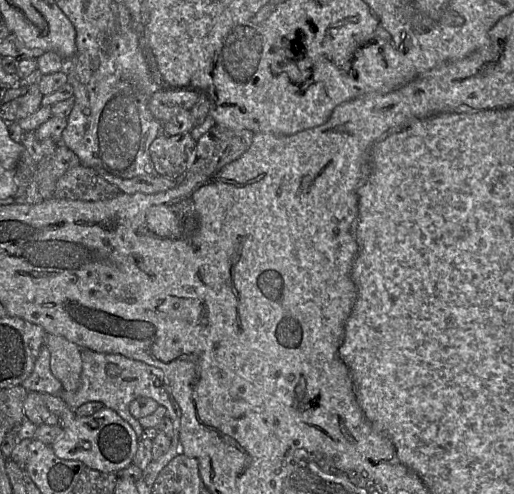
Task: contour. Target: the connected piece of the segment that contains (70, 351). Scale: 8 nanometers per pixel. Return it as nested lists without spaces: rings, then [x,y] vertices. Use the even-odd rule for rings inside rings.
[[[47,333],[45,345],[50,351],[50,369],[61,382],[62,389],[74,392],[81,383],[81,348],[62,336]]]

